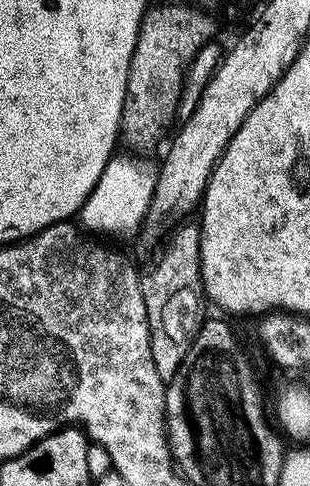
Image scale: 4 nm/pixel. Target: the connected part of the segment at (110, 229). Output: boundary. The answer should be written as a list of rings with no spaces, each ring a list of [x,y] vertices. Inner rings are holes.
[[[128,154],[120,155],[109,160],[95,189],[85,198],[85,203],[81,206],[79,223],[86,232],[96,233],[101,237],[129,235],[136,227],[138,230],[144,224],[145,216],[149,213],[149,202],[153,199],[153,190],[157,184],[154,164],[152,167],[149,163],[140,163],[137,160],[140,158],[130,157]]]

